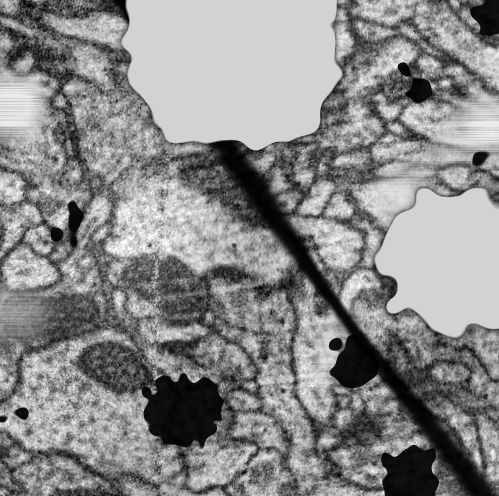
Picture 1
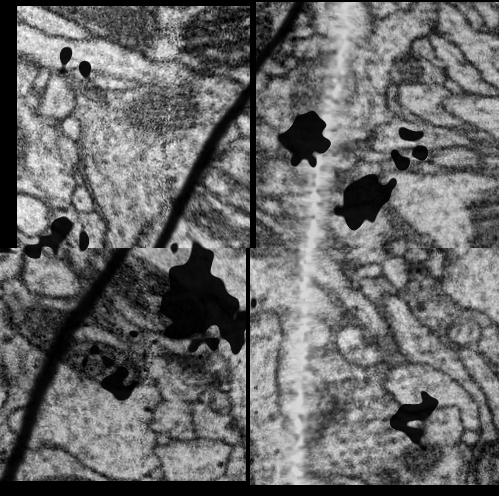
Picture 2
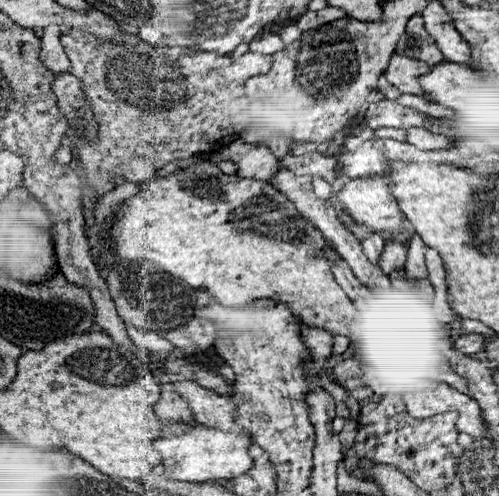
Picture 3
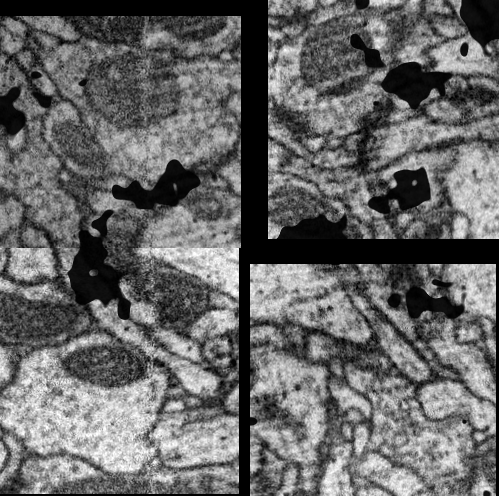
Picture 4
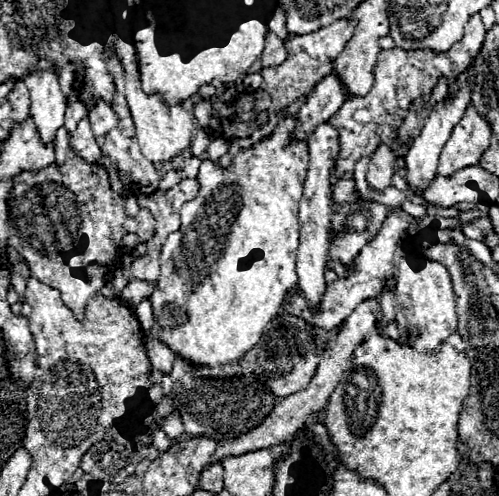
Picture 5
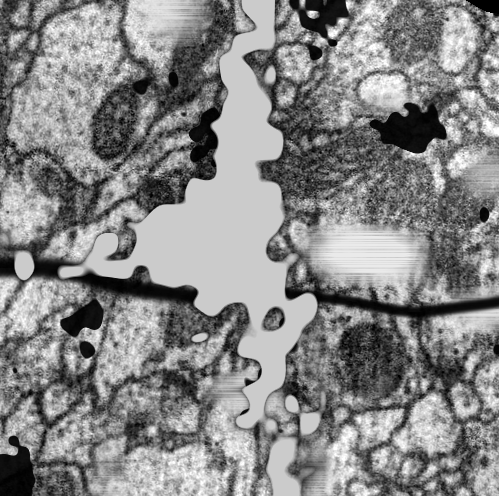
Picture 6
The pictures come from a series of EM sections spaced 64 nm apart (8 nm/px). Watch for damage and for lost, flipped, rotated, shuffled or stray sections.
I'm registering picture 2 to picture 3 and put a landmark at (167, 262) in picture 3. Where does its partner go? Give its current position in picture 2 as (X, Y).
(163, 269)

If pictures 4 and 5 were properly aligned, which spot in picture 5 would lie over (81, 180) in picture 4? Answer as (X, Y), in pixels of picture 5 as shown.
(155, 442)

